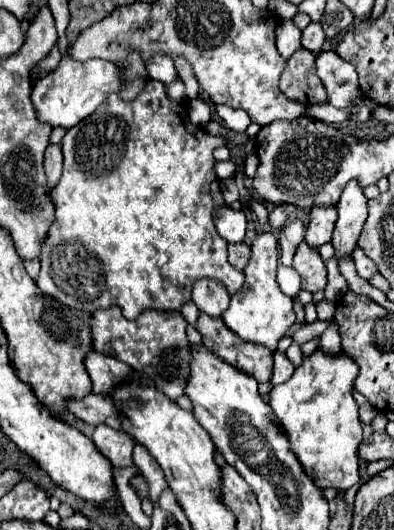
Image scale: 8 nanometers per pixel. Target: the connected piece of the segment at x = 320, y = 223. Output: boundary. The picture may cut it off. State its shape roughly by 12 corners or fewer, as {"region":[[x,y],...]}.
{"region":[[336,206],[312,208],[306,242],[318,248],[332,240]]}

